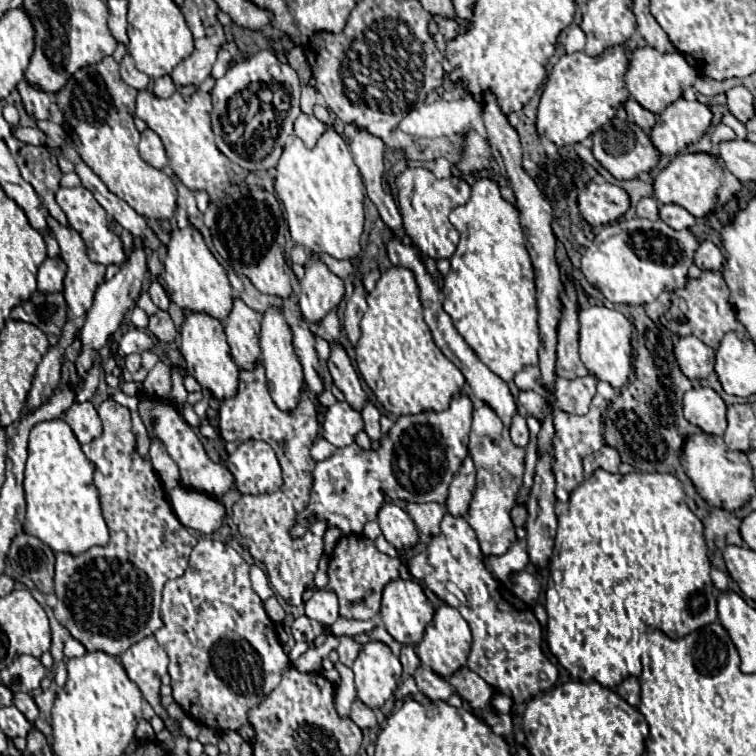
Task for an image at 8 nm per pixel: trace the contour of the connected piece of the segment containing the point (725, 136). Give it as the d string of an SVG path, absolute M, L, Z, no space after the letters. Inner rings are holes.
M721 123L721 125L715 127L711 139L713 139L713 143L723 143L723 141L731 141L731 139L735 139L735 133L733 133L731 127L727 127L727 125Z

